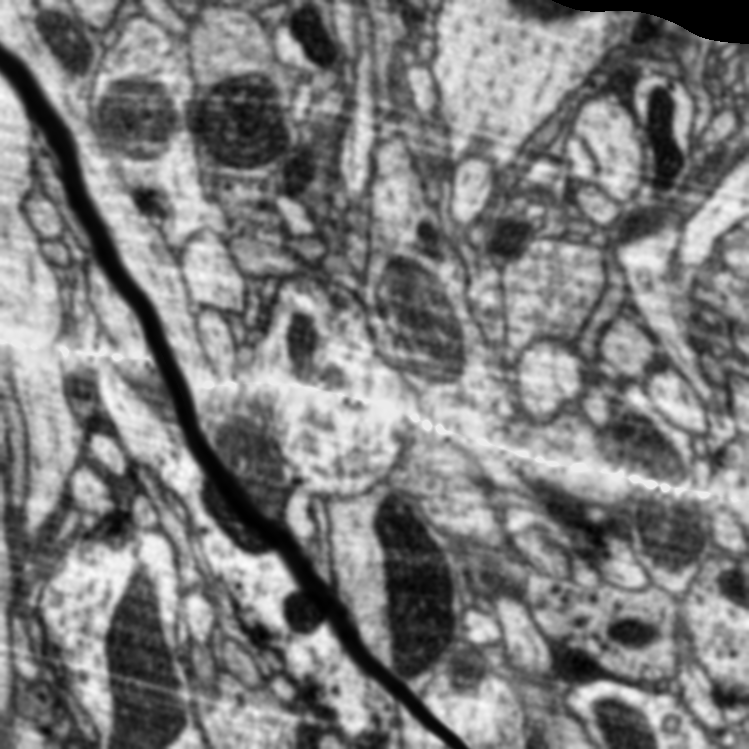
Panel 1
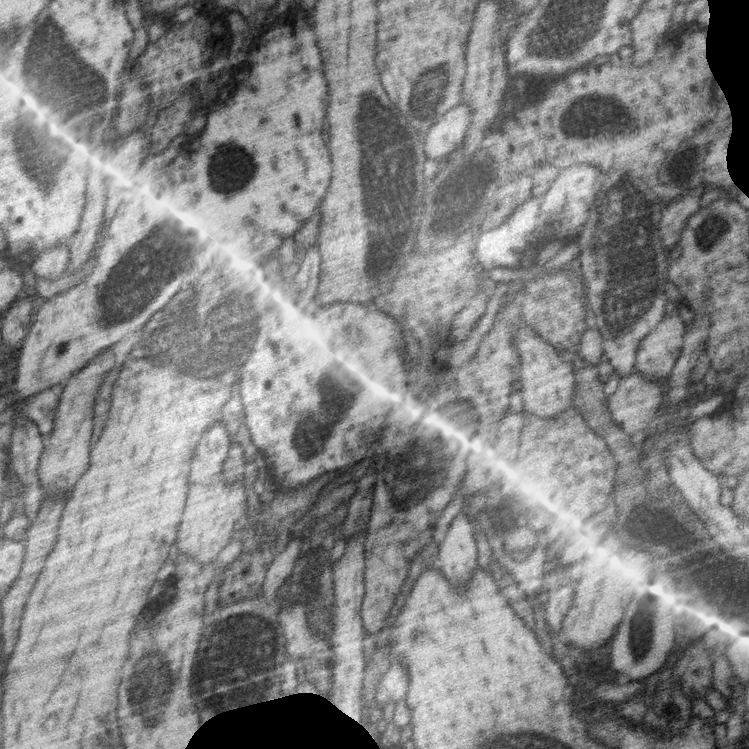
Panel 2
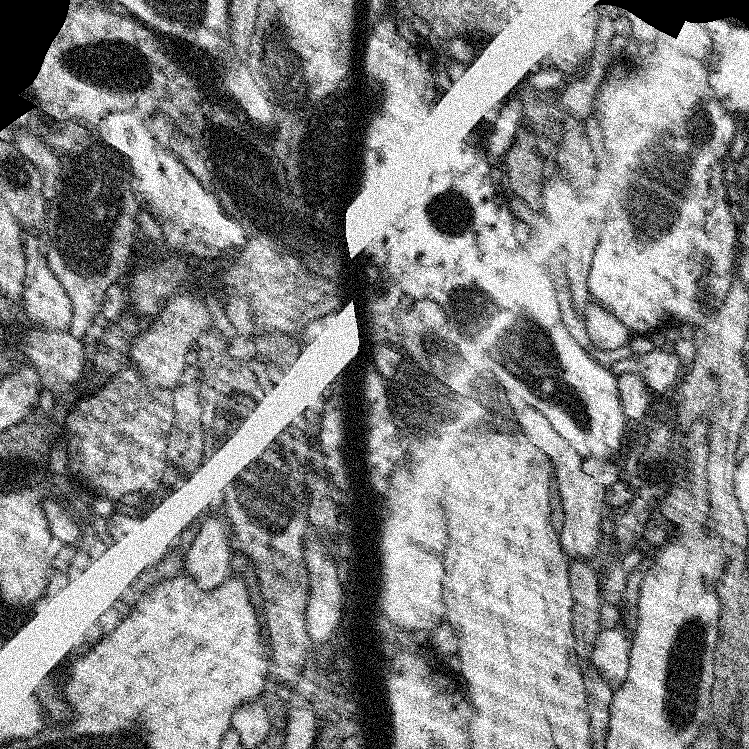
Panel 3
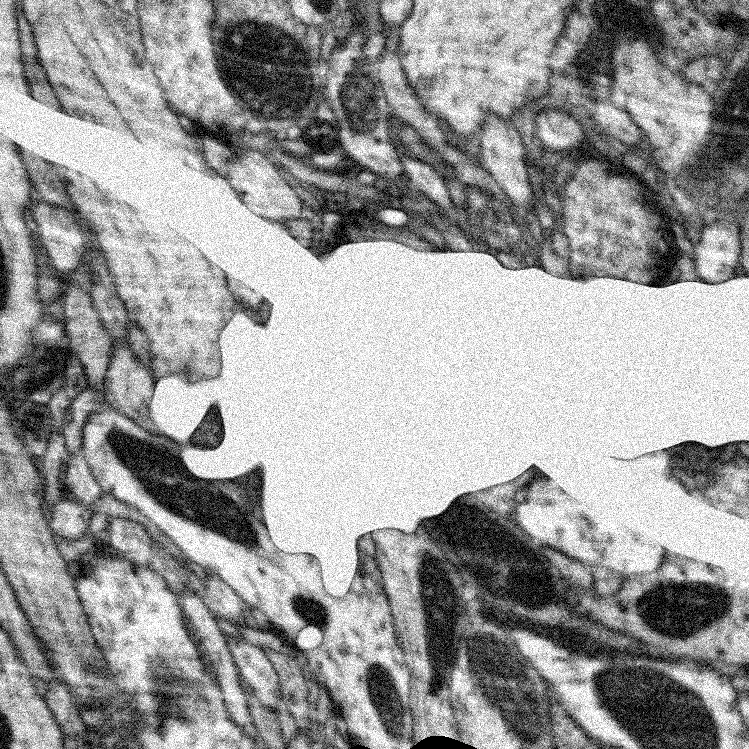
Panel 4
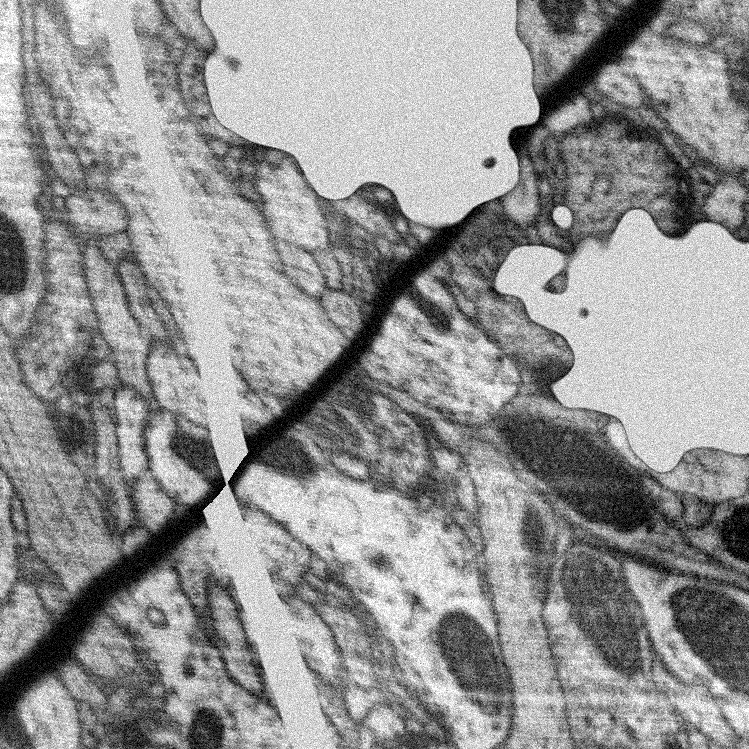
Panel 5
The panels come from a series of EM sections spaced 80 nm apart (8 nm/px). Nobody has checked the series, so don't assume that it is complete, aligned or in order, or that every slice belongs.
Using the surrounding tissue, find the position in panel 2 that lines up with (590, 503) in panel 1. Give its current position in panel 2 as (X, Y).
(545, 267)

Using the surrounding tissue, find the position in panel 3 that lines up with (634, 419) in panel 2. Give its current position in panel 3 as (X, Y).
(59, 378)

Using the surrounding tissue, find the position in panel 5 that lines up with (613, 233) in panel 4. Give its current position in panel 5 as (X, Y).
(615, 192)

